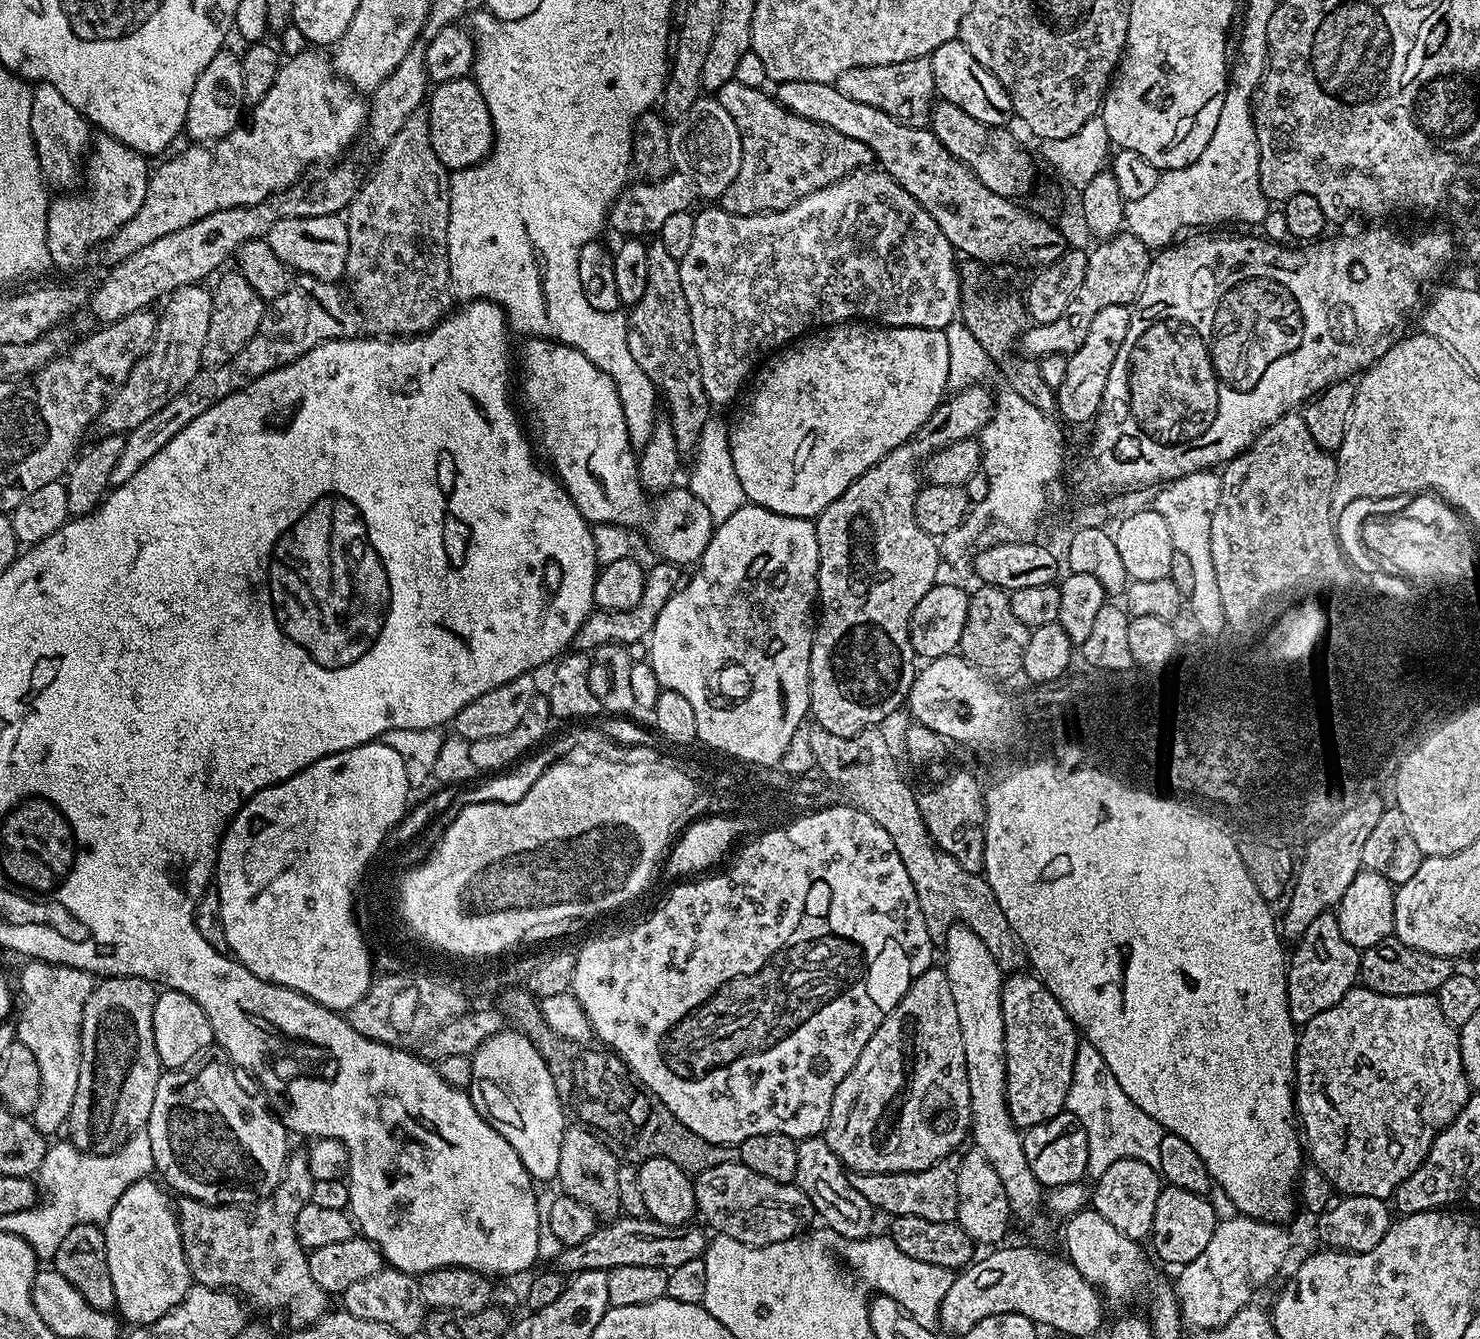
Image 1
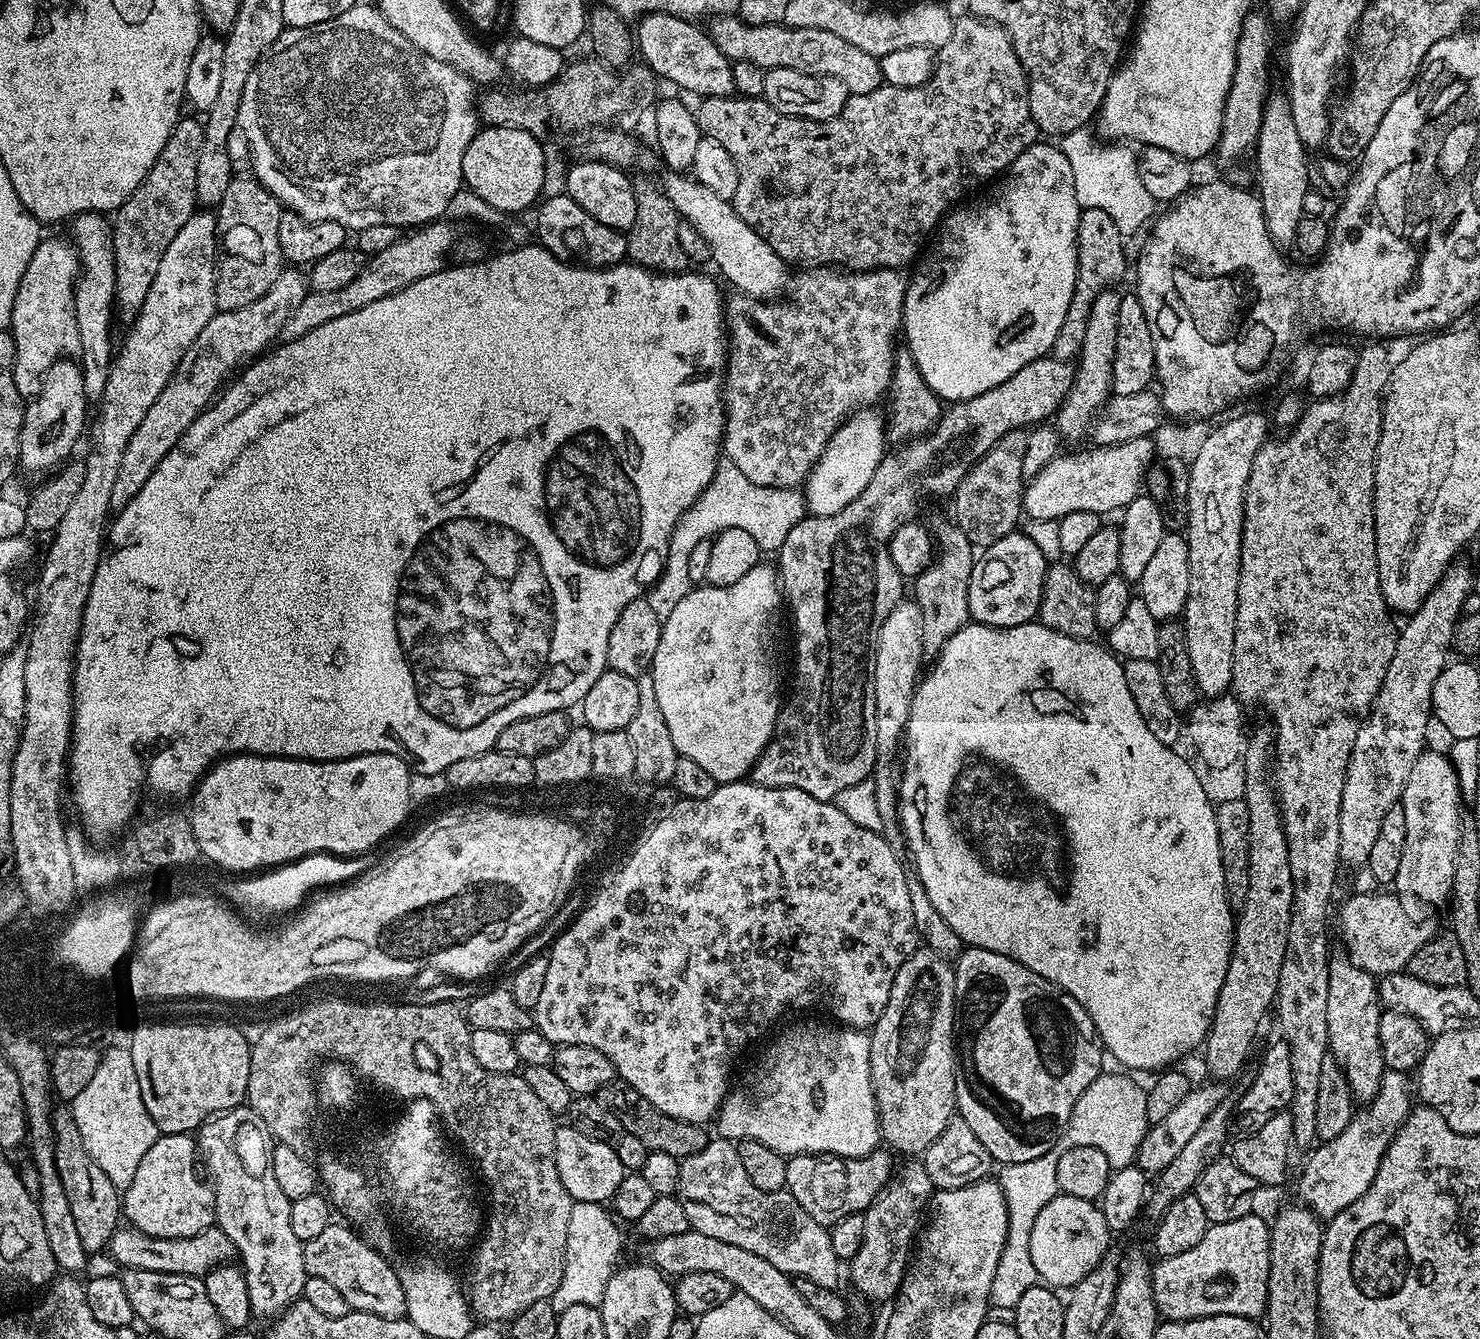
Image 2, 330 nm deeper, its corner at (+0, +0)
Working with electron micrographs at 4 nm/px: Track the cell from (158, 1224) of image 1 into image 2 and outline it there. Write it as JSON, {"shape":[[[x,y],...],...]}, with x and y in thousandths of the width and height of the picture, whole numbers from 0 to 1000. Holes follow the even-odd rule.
{"shape":[[[126,845],[106,848],[104,856],[99,859],[93,870],[91,883],[83,888],[82,905],[86,913],[99,923],[107,926],[128,925],[144,916],[146,910],[146,891],[132,873],[134,854]]]}

